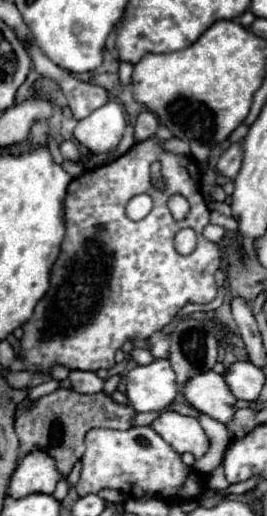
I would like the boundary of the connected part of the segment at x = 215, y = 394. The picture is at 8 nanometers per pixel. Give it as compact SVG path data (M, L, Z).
M206 371L200 373L196 377L192 377L186 385L184 385L184 397L186 401L198 409L200 413L228 425L234 417L234 403L238 401L236 397L232 397L232 391L228 391L224 377L214 373L214 371Z

